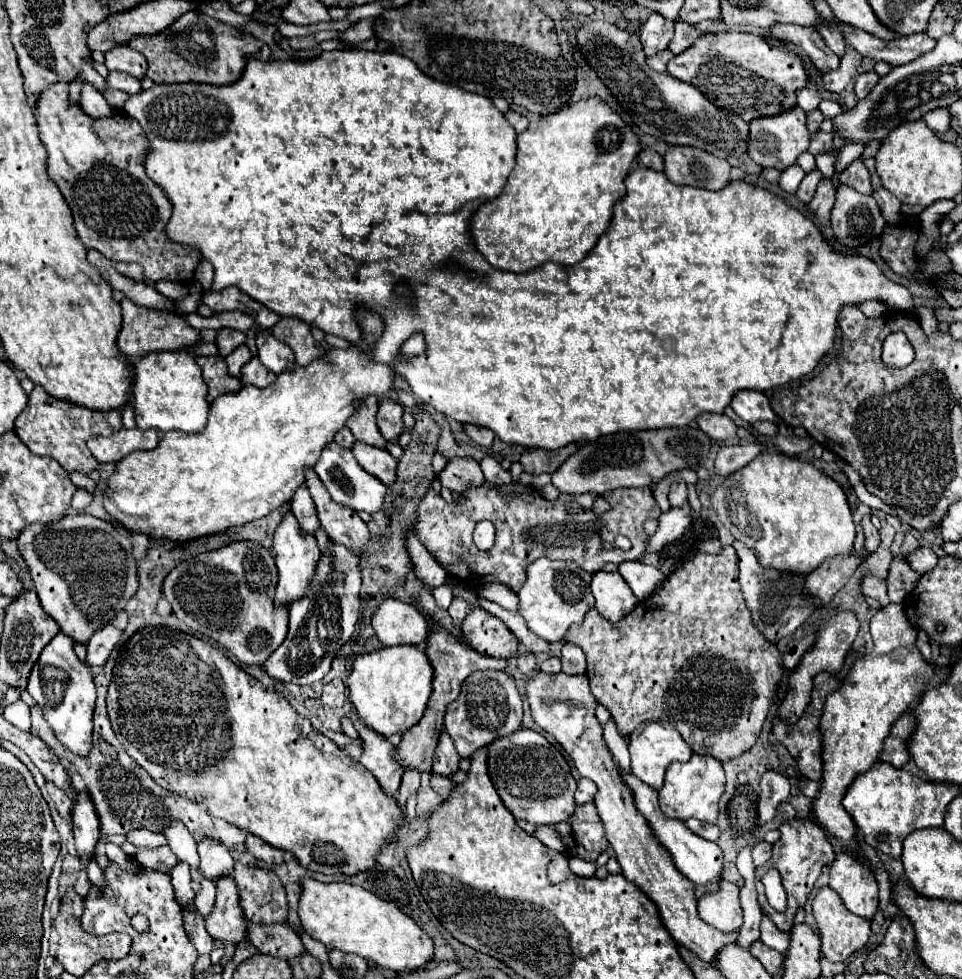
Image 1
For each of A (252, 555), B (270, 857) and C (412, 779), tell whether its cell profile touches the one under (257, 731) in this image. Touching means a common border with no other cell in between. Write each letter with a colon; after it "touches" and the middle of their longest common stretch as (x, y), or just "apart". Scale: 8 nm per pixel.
A: touches (199, 636)
B: touches (267, 842)
C: touches (398, 803)

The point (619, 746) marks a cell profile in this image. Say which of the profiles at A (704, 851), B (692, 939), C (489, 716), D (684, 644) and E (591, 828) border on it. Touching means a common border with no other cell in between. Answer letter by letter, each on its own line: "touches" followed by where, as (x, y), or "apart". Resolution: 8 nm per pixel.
A: touches (622, 767)
B: touches (609, 750)
C: apart
D: touches (617, 728)
E: apart

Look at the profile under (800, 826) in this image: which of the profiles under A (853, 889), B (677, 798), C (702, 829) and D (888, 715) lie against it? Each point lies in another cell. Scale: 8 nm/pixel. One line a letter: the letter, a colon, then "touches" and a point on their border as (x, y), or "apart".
A: touches (834, 856)
B: apart
C: apart
D: touches (822, 828)

